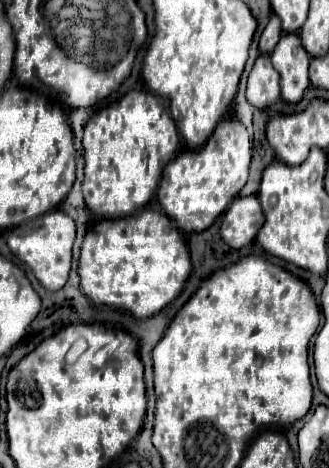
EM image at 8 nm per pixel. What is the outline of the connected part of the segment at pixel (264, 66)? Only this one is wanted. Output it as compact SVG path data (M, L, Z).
M259 55L251 73L249 73L249 79L247 79L247 101L263 111L267 107L271 107L273 103L279 101L279 77L277 77L277 71L273 69L269 57L265 55Z

